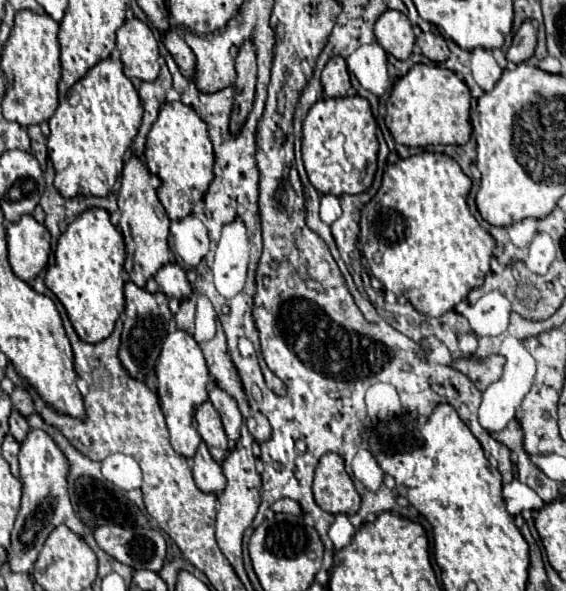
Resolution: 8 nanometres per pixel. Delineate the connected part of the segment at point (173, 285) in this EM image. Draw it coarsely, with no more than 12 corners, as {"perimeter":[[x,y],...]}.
{"perimeter":[[176,262],[166,264],[154,276],[166,296],[184,300],[192,286]]}

